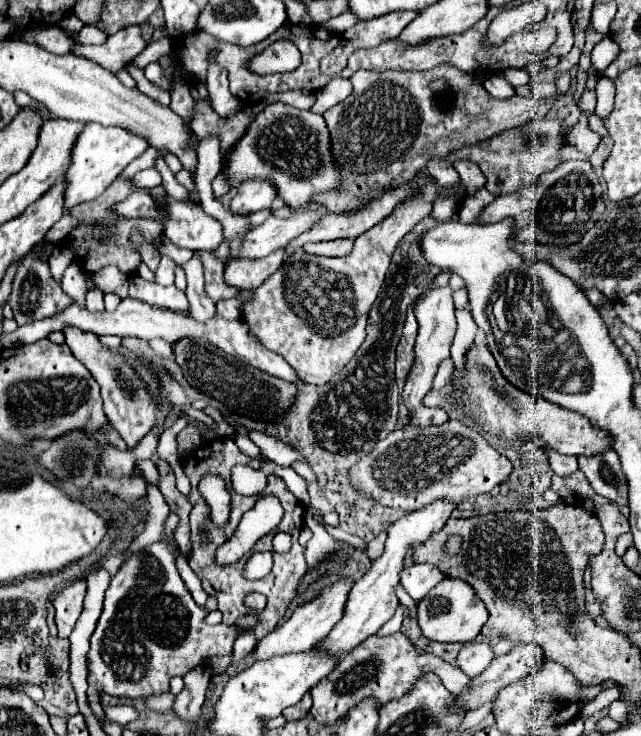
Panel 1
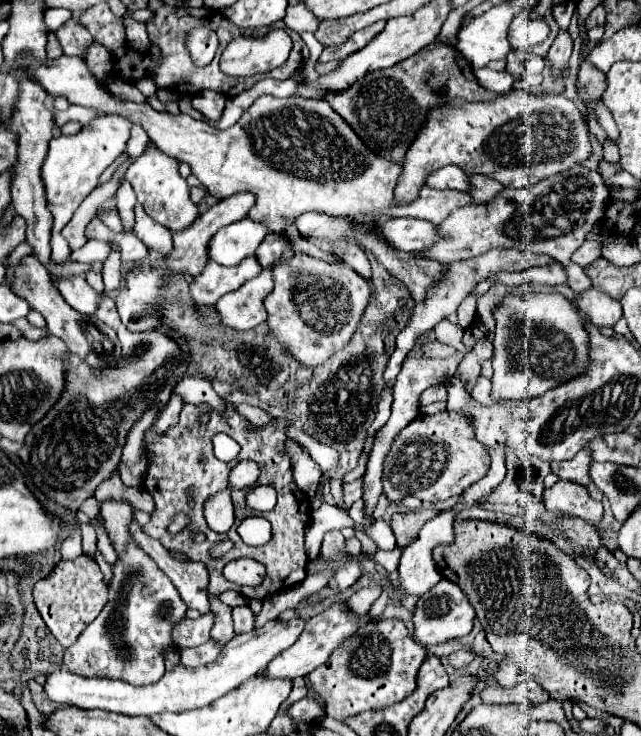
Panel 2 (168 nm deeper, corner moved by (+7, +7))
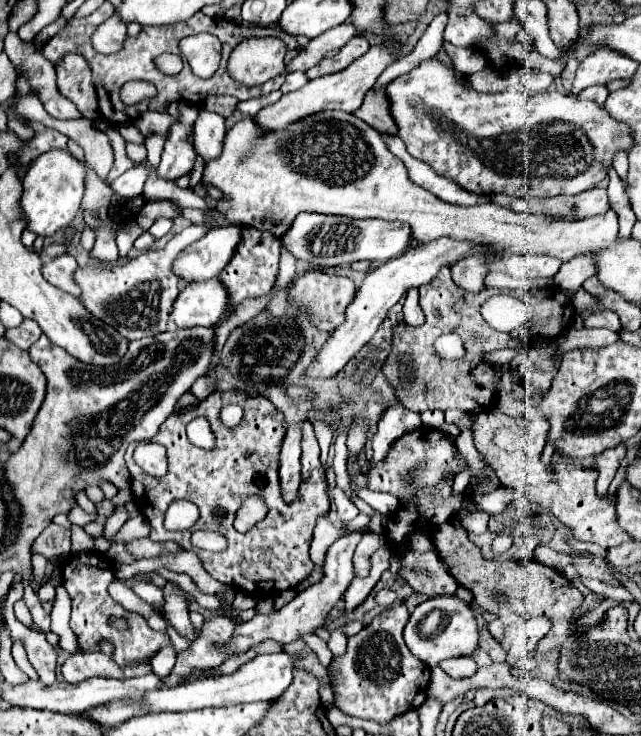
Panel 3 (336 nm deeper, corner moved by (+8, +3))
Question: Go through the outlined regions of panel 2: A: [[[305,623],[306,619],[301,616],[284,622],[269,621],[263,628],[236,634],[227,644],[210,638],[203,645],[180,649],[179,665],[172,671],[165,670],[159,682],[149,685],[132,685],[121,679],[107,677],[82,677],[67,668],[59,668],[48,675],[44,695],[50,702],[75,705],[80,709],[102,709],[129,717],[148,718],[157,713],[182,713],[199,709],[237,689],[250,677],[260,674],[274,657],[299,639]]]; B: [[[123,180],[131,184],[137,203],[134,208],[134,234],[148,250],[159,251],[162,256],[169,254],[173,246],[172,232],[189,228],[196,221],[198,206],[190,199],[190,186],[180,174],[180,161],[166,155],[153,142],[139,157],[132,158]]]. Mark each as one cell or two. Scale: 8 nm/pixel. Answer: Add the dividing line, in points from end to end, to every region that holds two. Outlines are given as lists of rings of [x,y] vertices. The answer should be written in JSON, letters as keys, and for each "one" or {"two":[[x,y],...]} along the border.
{"A":{"two":[[225,644],[220,653],[211,662],[195,667],[186,667],[180,662]]},"B":{"two":[[137,202],[155,221],[165,226],[171,232]]}}

